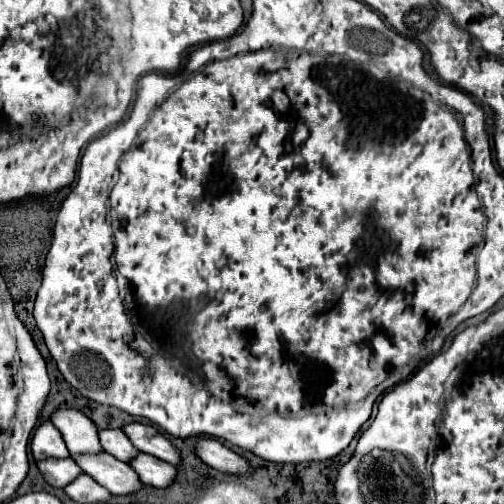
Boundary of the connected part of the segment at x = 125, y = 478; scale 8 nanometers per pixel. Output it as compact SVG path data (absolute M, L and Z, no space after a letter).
M109 453L93 455L73 455L71 457L87 475L91 475L99 485L109 489L113 495L129 495L143 487L137 473L123 461Z

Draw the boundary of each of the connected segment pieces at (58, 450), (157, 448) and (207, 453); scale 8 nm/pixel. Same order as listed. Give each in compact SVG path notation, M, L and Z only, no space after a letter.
M51 421L39 423L39 427L35 429L35 435L31 439L31 451L33 451L35 459L69 457L65 441L63 441L61 433L53 427Z
M127 423L121 427L121 431L125 431L125 435L131 439L131 443L141 451L141 453L149 453L161 461L167 463L179 463L179 451L169 443L169 439L165 435L159 433L159 429L151 427L151 425L143 425L143 423Z
M195 437L193 441L195 441L195 455L209 467L215 467L223 473L241 473L241 475L249 473L249 463L241 455L221 445L219 441L211 437Z

